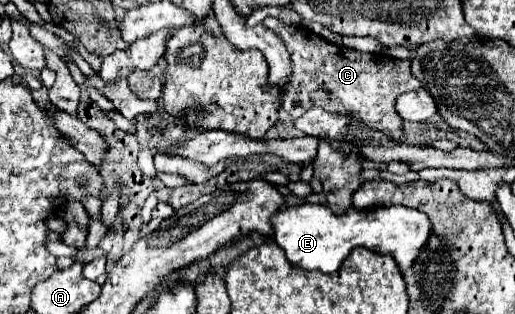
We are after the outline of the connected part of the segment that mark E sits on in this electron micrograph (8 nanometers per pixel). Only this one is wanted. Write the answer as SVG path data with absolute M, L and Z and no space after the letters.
M301 203L277 211L271 223L275 229L273 241L279 243L279 247L287 253L287 259L293 265L299 265L301 269L307 271L317 269L321 273L337 271L337 267L345 261L345 257L355 247L365 247L365 249L373 249L375 253L393 255L401 271L405 271L413 267L415 259L427 247L427 241L433 235L429 217L405 205L369 207L369 209L351 207L343 215L335 215L325 205Z

